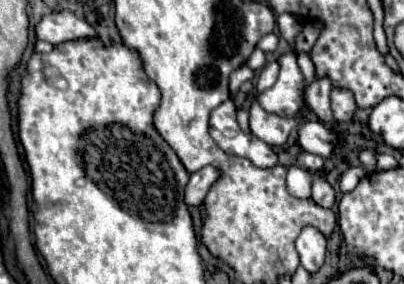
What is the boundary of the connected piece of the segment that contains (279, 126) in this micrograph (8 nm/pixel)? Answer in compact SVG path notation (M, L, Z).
M252 102L250 104L250 130L254 136L258 136L260 140L264 140L268 146L282 146L286 140L288 140L288 134L302 122L302 116L300 120L298 118L278 118L274 114L268 114L266 110L262 110L262 106L258 102Z

